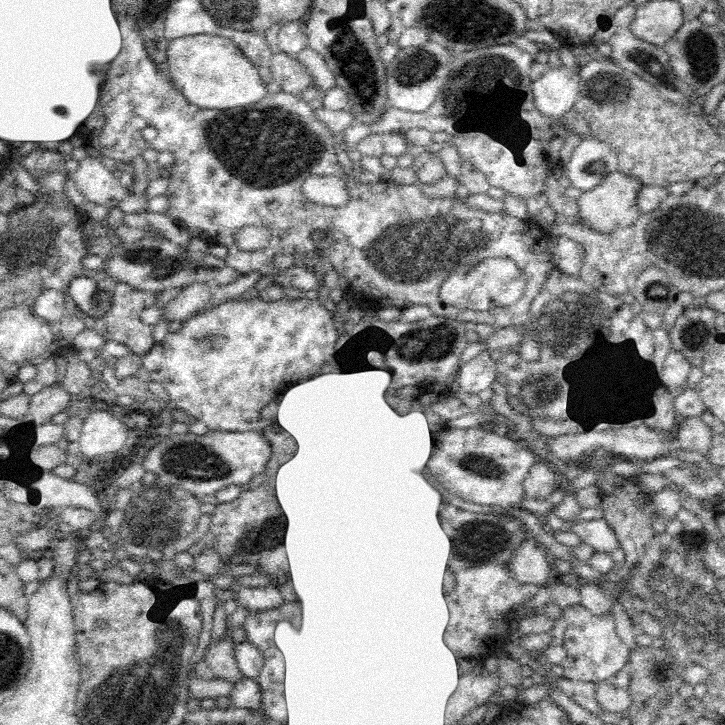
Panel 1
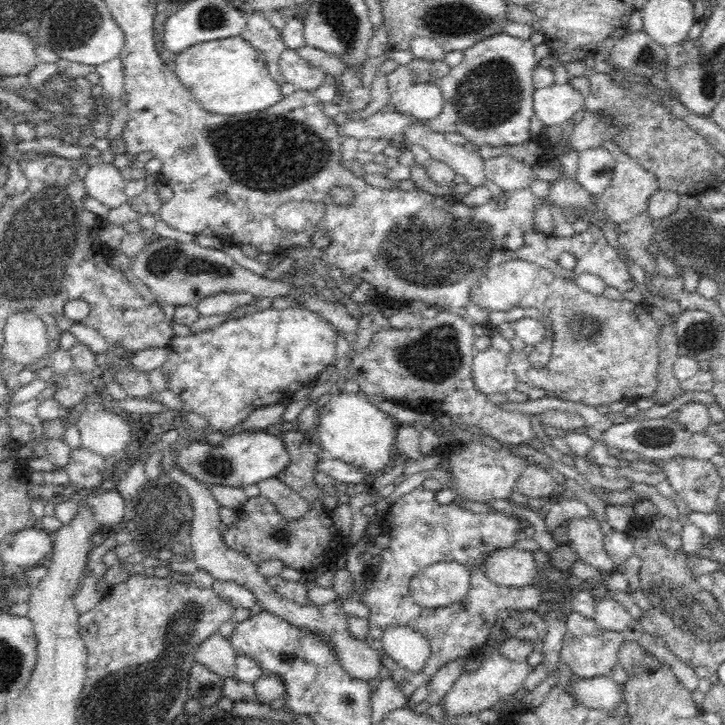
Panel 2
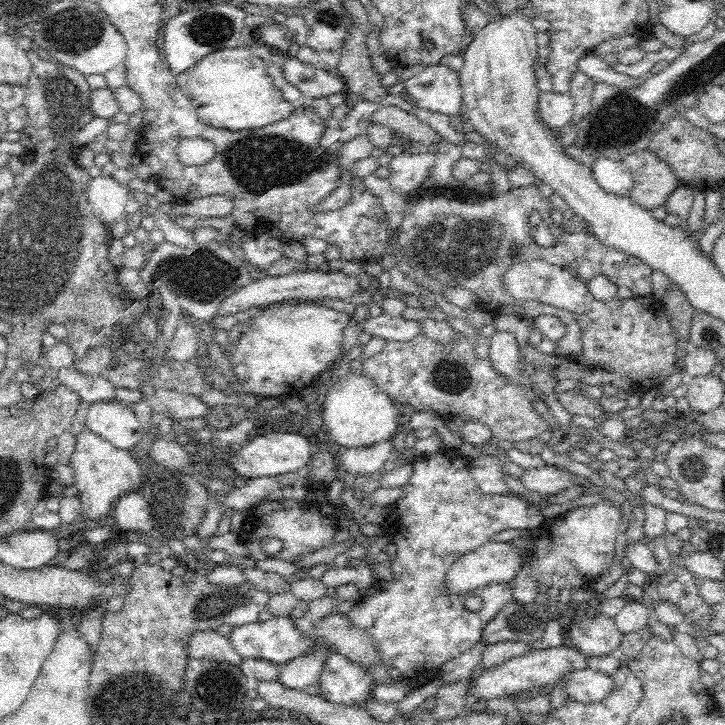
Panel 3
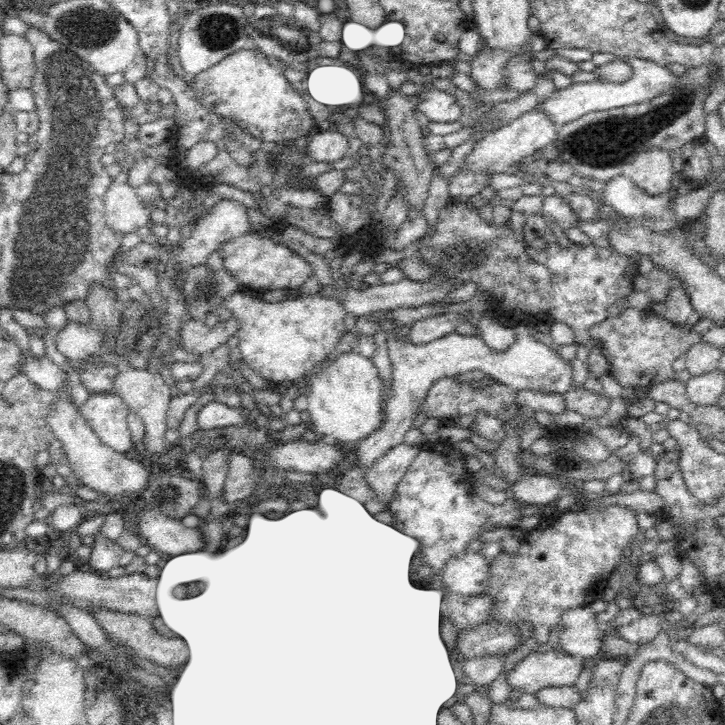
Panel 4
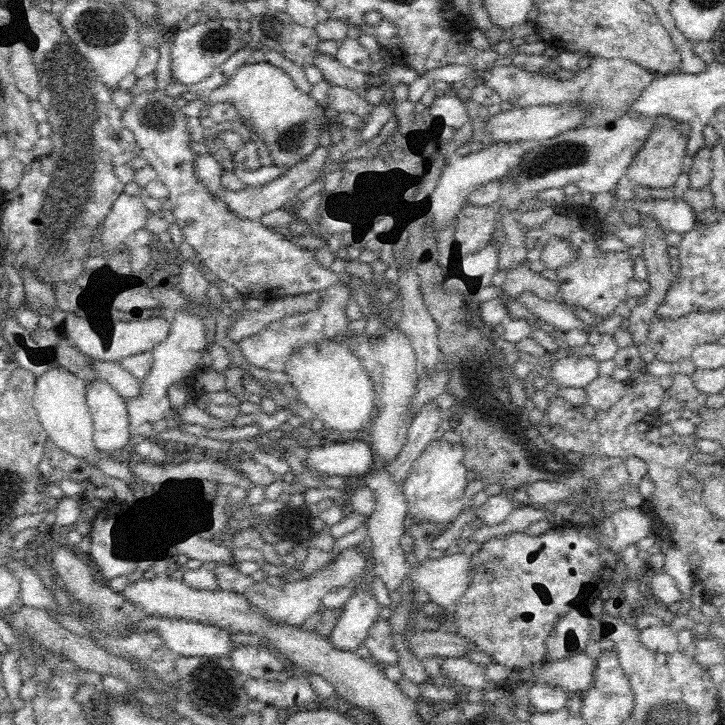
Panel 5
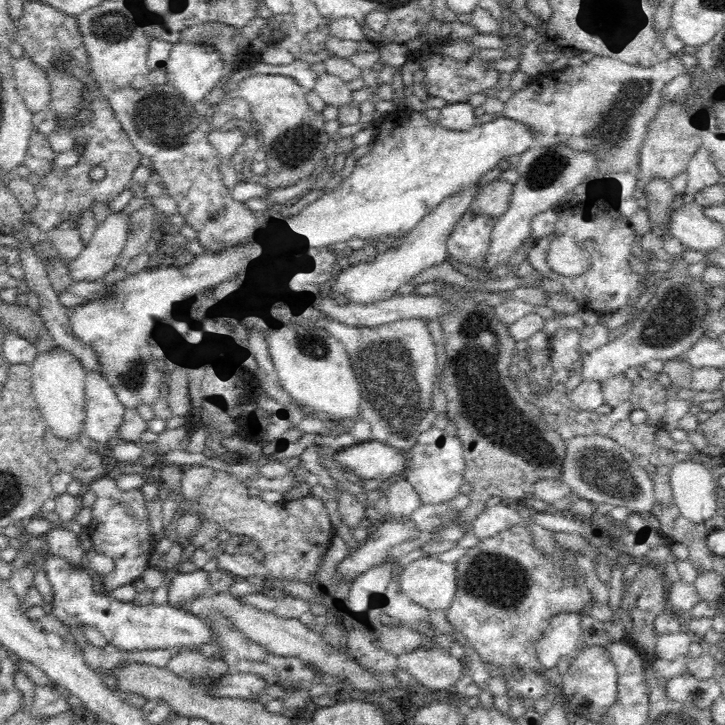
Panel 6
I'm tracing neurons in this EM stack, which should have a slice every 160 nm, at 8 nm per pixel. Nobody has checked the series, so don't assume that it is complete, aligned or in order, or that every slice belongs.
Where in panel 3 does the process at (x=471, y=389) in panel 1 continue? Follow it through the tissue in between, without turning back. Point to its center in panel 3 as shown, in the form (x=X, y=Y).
(x=503, y=345)

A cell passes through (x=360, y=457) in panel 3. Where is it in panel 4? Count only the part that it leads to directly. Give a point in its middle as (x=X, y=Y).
(x=528, y=365)

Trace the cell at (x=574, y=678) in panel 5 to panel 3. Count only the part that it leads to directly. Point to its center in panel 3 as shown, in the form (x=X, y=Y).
(x=538, y=669)

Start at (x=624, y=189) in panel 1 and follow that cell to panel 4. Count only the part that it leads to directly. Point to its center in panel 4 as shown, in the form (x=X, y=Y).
(x=652, y=171)

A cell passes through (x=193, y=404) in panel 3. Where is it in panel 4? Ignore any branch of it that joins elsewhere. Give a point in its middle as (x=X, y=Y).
(x=215, y=415)

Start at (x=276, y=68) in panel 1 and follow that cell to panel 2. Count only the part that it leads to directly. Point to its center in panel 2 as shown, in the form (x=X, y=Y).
(x=304, y=77)

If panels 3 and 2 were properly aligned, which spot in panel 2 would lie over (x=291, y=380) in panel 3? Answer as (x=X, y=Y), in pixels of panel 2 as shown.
(x=285, y=385)

